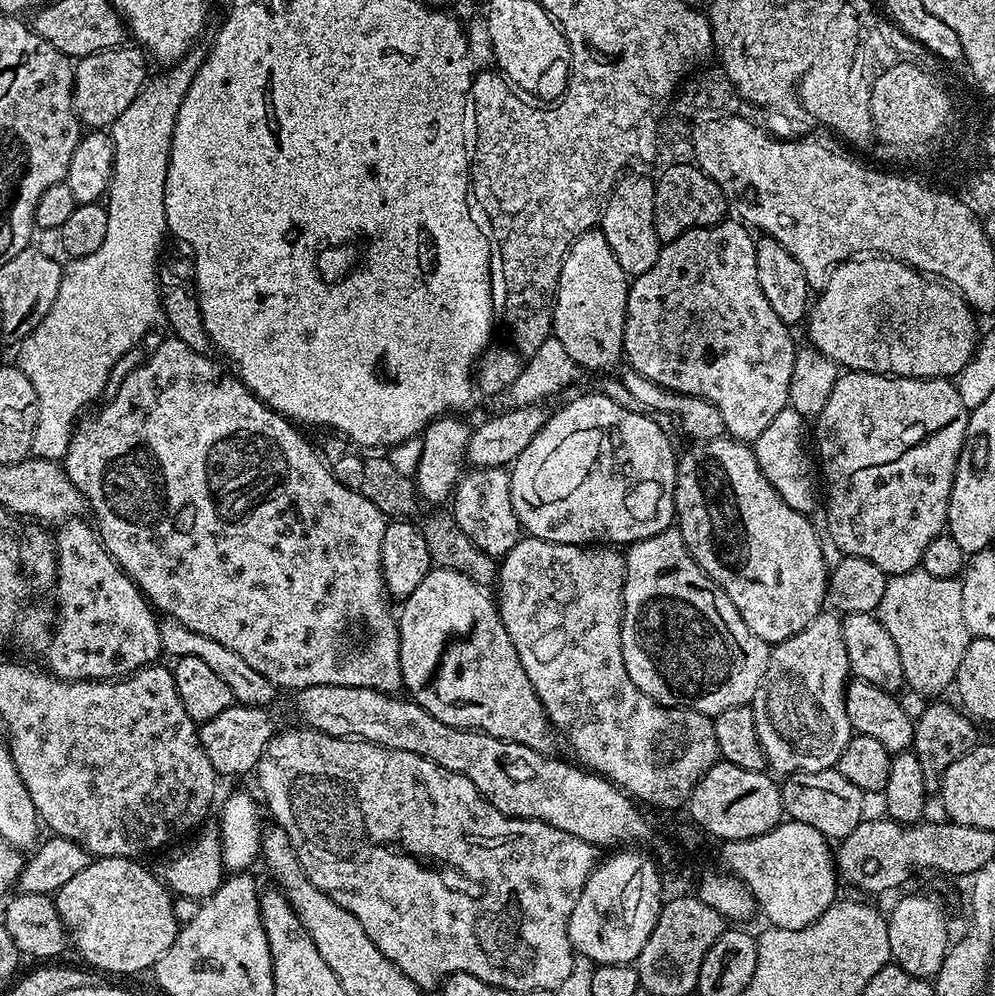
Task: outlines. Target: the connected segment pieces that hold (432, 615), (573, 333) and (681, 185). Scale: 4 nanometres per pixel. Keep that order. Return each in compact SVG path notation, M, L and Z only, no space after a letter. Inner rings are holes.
M433 567L418 582L418 586L403 601L404 609L398 612L400 625L400 669L407 695L422 706L438 722L455 728L471 728L485 732L499 740L513 740L535 752L551 753L554 729L544 713L542 702L522 670L518 650L506 634L497 605L487 596L483 587L457 570Z
M599 227L574 238L556 283L552 331L581 369L604 372L625 359L624 323L628 317L629 287L630 277L618 266L618 258L614 258L614 250L610 250L610 242L606 242Z
M672 162L669 168L664 168L660 172L660 177L654 180L656 189L654 190L654 230L656 237L661 242L677 240L684 232L689 232L695 228L709 228L719 224L721 220L729 215L729 197L724 195L723 190L700 168L692 162Z

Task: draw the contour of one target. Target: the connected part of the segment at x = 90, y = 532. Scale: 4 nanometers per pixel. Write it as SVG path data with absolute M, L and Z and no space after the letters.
M83 519L66 520L59 525L55 533L54 543L56 546L56 587L54 589L54 627L50 632L48 644L48 668L47 671L58 680L118 680L132 675L139 668L147 668L149 664L155 664L161 659L162 649L160 646L160 620L151 603L146 599L143 592L137 588L136 583L128 577L128 573L116 563L116 559L108 553L104 541L100 539L97 529L91 523L83 524Z

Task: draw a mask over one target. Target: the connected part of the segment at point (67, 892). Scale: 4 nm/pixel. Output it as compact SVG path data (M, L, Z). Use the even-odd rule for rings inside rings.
M127 856L93 859L82 874L70 878L66 886L54 893L71 947L84 955L85 965L101 973L155 969L176 937L178 920L176 924L173 893L164 887L155 871L147 872L140 863Z

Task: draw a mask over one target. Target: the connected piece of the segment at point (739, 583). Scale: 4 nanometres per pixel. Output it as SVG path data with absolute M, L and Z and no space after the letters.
M722 435L717 440L711 440L710 442L693 443L688 446L685 452L681 451L676 462L674 502L676 503L675 523L686 542L689 554L696 560L697 566L724 591L726 598L730 598L730 602L734 602L738 614L742 614L742 622L746 622L746 626L750 626L750 630L755 636L762 638L769 646L775 646L781 644L786 638L798 634L798 630L802 630L813 618L820 615L826 604L830 569L823 562L818 534L815 532L811 519L805 513L791 509L775 492L774 486L763 476L753 449L745 441L734 440L727 435Z

